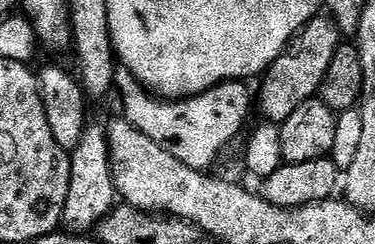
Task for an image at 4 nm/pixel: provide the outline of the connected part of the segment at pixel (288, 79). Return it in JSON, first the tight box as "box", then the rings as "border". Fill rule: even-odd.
{"box":[259,16,343,124],"border":[[[318,16],[312,22],[306,24],[301,29],[300,34],[293,39],[288,50],[284,54],[280,54],[272,66],[265,71],[261,82],[261,98],[259,94],[259,106],[261,102],[262,119],[268,120],[273,124],[285,122],[291,116],[291,112],[295,112],[295,108],[299,108],[304,102],[312,102],[318,97],[321,85],[323,84],[323,76],[327,76],[327,68],[331,68],[331,60],[335,60],[335,52],[343,45],[343,35],[338,30],[333,19],[328,16]]]}

